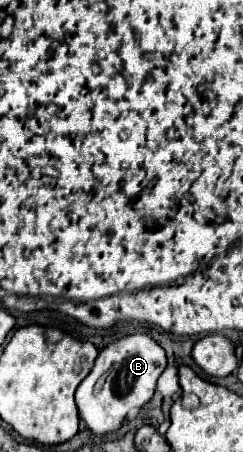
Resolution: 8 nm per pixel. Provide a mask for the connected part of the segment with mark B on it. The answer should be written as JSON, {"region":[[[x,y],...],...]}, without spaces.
{"region":[[[147,333],[125,335],[99,351],[89,375],[75,393],[81,421],[95,435],[105,435],[121,427],[131,409],[141,409],[155,393],[159,375],[167,365],[163,347]]]}

